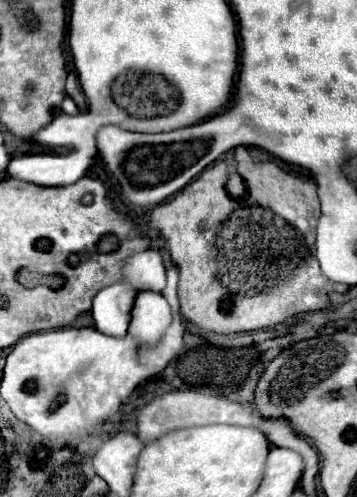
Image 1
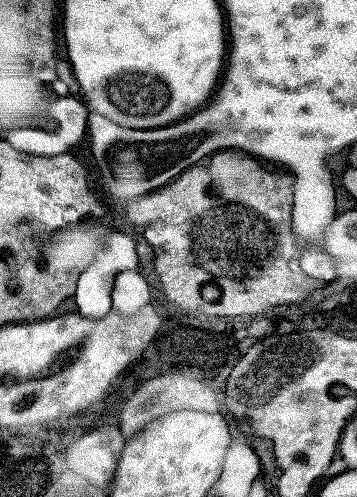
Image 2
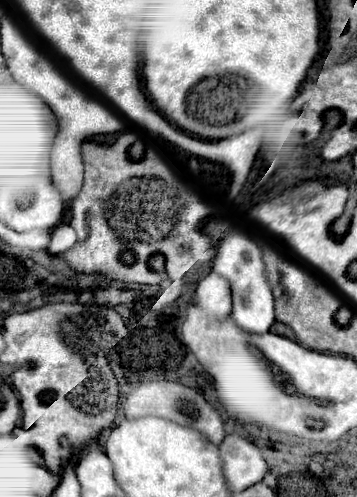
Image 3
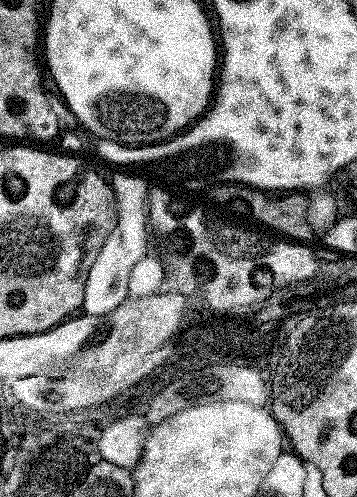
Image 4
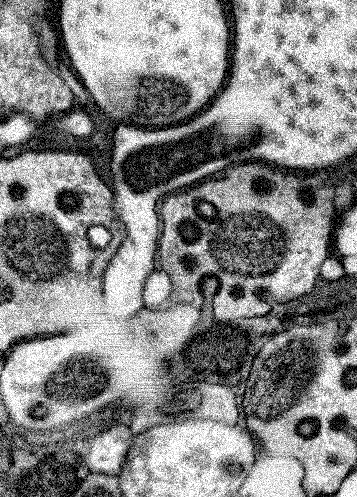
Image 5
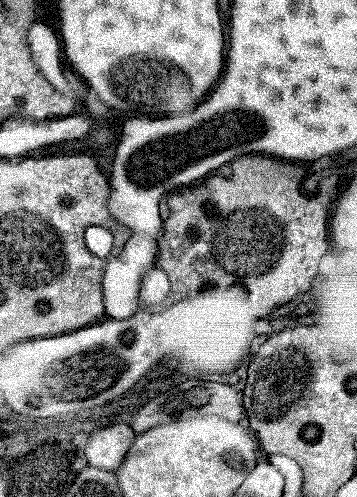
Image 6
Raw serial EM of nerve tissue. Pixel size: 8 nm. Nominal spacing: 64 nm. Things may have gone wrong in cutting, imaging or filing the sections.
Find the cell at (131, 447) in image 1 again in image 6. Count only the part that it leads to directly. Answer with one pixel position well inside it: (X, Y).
(108, 446)

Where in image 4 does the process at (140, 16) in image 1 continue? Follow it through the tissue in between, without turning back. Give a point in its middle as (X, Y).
(127, 27)

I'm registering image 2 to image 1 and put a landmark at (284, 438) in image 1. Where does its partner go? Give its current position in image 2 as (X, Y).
(247, 435)

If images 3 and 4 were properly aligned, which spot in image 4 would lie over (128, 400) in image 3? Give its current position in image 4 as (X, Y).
(264, 387)

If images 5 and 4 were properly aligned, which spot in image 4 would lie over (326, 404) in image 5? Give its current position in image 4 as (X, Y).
(349, 398)

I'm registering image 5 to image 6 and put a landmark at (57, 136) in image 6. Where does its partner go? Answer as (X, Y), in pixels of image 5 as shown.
(58, 130)

